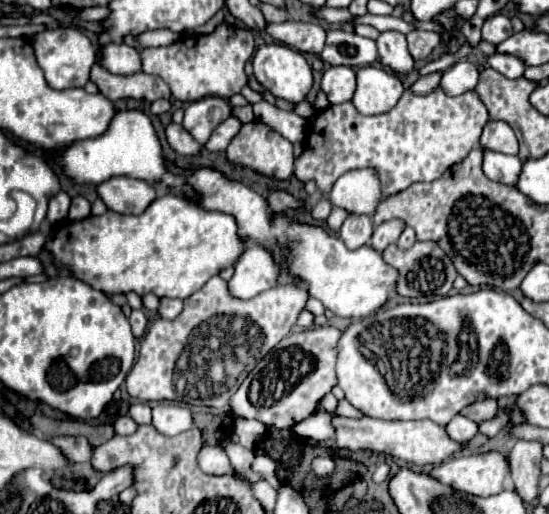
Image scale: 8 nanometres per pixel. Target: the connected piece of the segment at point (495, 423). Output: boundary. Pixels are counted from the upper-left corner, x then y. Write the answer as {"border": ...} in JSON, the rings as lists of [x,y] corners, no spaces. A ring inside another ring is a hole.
{"border":[[[499,408],[499,412],[491,418],[491,420],[485,420],[483,424],[479,424],[479,432],[493,438],[495,434],[499,434],[505,426],[509,424],[509,410],[503,410]]]}

